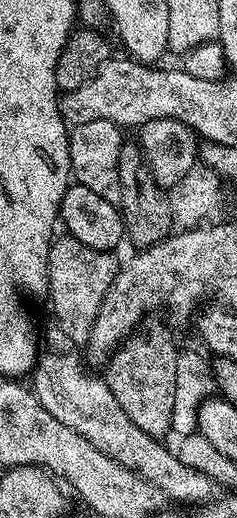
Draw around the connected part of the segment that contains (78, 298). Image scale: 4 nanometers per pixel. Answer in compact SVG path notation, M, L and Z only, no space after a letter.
M67 235L53 240L48 252L46 301L52 304L57 327L72 341L86 343L90 339L90 331L94 331L94 319L98 319L102 299L106 299L106 291L110 291L110 283L114 283L116 278L118 261L112 256L111 252L86 247L86 243L78 243L78 239Z

